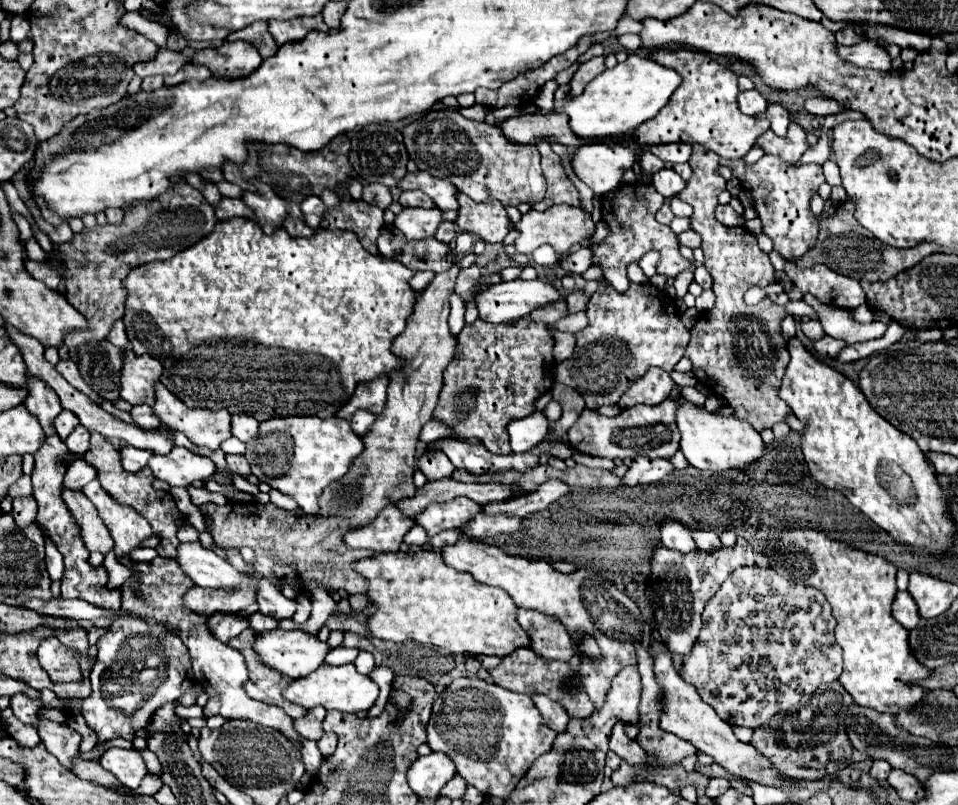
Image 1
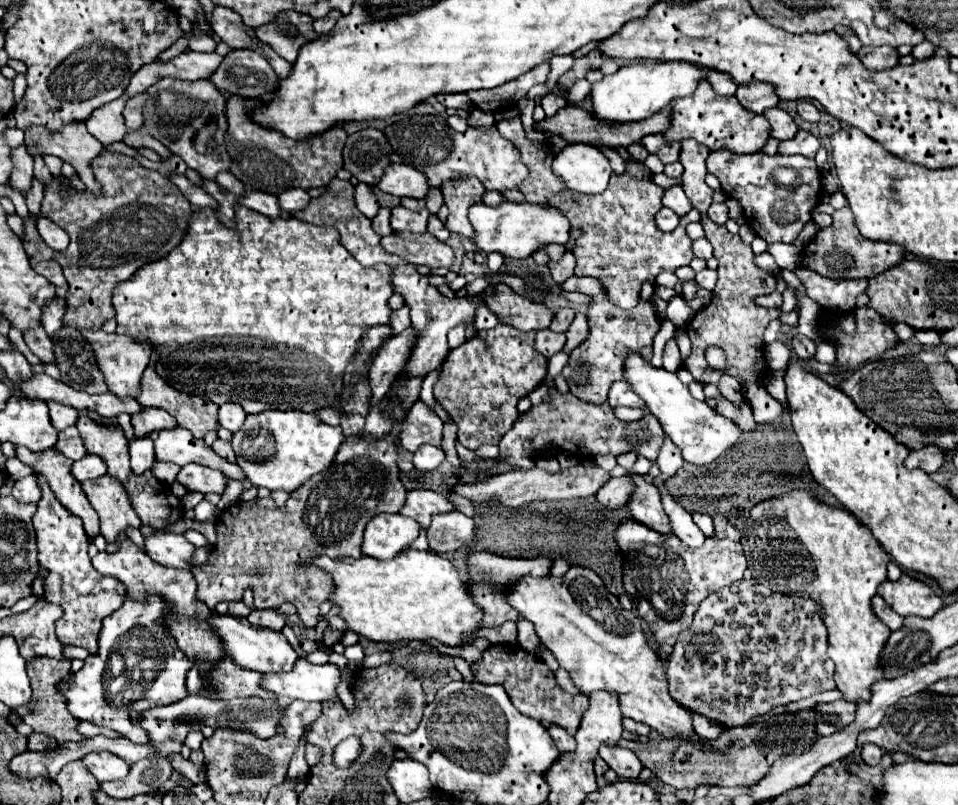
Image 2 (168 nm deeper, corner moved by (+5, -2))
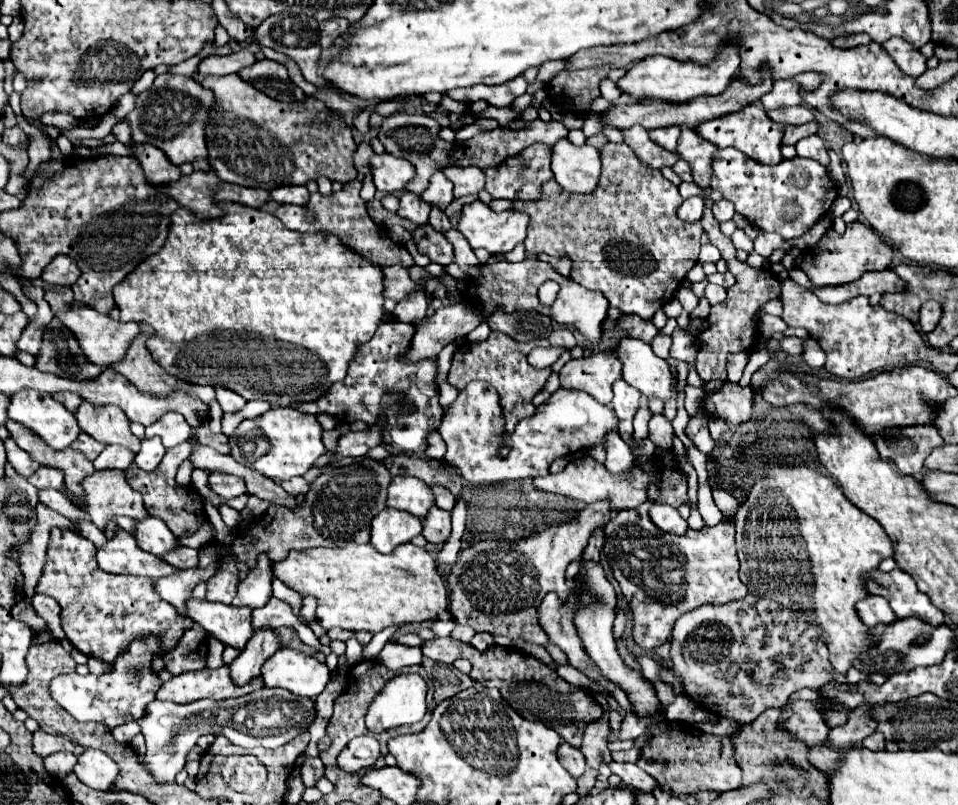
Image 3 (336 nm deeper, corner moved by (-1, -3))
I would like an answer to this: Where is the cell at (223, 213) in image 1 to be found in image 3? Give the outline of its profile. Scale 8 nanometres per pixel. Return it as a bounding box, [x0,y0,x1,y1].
[133,145,181,187]

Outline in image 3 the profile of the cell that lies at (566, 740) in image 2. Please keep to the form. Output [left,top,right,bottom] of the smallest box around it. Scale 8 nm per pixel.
[557,741,585,779]

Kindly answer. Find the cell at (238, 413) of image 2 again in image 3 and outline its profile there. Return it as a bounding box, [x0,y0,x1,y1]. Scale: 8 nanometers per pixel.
[217,389,247,413]

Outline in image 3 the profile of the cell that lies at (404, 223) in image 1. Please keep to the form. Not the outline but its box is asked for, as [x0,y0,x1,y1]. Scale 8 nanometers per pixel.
[397,191,431,225]

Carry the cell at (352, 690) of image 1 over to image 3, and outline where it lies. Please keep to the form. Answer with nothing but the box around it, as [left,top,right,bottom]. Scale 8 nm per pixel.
[261,647,331,699]

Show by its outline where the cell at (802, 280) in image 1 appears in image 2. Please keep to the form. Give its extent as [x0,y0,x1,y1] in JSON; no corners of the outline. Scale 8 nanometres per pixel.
[795,268,869,312]

